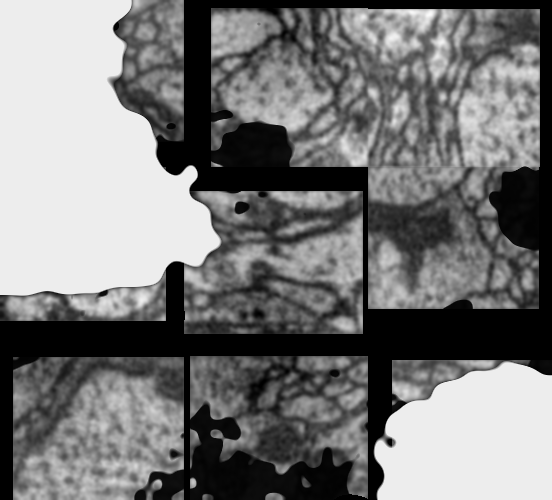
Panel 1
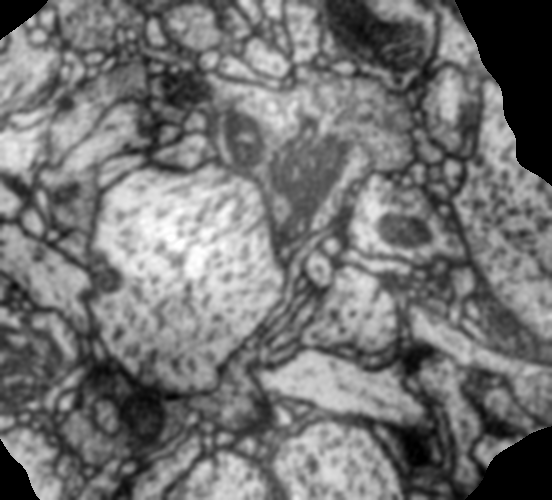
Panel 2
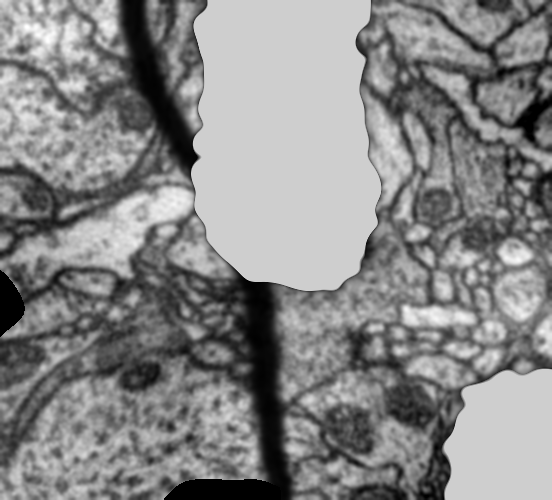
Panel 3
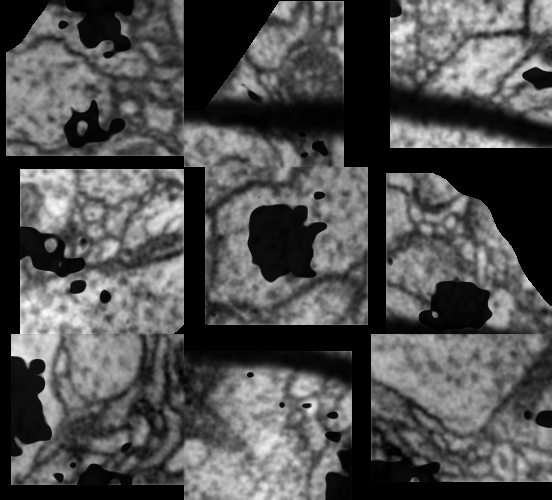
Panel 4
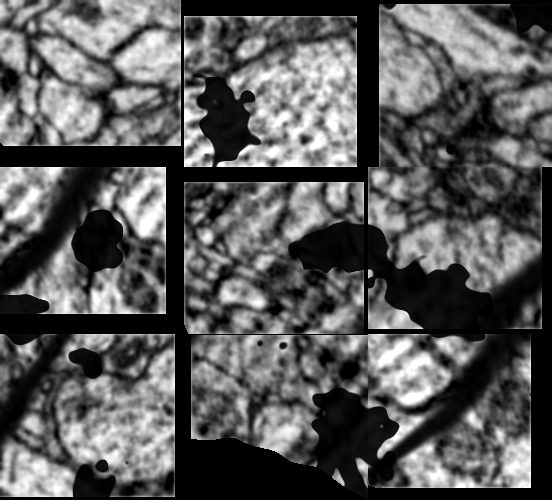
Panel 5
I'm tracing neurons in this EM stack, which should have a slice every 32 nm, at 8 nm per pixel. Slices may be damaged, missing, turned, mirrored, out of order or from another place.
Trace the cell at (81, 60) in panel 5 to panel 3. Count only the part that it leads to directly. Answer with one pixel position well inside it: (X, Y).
(527, 45)

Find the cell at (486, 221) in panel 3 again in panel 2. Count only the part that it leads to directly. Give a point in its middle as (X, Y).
(307, 146)

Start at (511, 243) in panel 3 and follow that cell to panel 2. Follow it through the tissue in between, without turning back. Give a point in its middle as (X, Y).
(156, 38)

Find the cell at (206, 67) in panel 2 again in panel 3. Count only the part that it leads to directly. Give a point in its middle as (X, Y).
(482, 296)

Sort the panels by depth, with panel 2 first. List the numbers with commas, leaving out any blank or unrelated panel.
2, 5, 4, 1, 3

